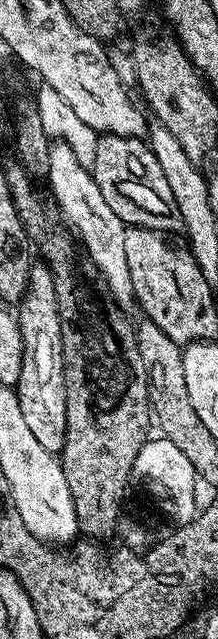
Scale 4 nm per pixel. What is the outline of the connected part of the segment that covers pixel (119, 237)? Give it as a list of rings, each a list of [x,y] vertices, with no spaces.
[[[56,141],[50,145],[48,174],[47,182],[48,185],[52,185],[52,190],[50,190],[52,197],[55,198],[57,206],[61,210],[65,224],[78,238],[89,261],[95,263],[99,268],[118,306],[124,310],[133,308],[135,304],[134,288],[127,265],[127,256],[124,253],[126,222],[121,220],[116,207],[107,203],[99,186],[95,184],[90,169],[82,165],[75,156],[75,152],[72,152],[65,142]]]

